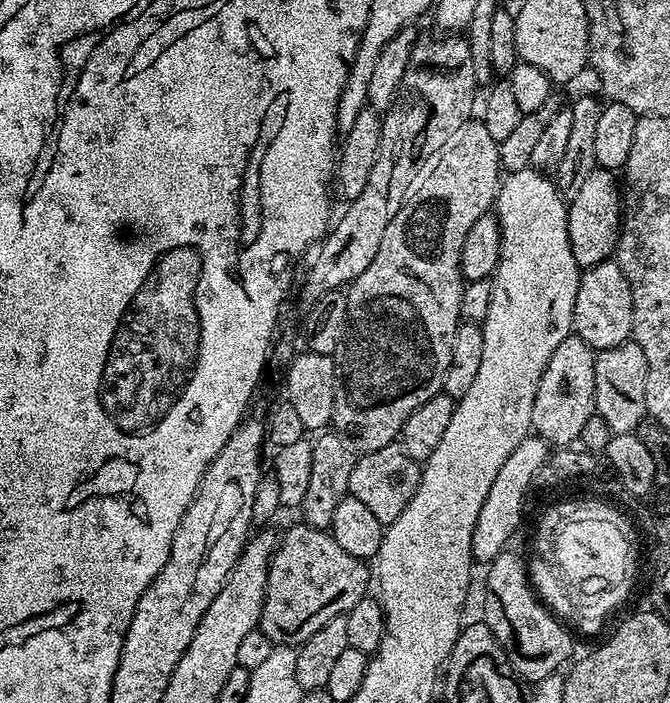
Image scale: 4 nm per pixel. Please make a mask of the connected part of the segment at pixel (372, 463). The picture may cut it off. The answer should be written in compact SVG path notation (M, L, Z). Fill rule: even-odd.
M393 442L373 452L357 455L354 470L350 470L348 495L358 498L380 524L387 526L397 520L406 506L410 506L410 498L414 498L420 485L421 471L421 461L410 458L403 443Z

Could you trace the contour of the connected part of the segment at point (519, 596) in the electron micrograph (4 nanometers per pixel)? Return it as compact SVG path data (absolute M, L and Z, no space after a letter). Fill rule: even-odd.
M505 550L490 561L488 568L488 593L484 597L482 620L490 626L494 638L498 638L508 655L508 667L524 682L535 682L552 672L560 672L569 663L572 636L537 596L529 580L529 565L525 558Z

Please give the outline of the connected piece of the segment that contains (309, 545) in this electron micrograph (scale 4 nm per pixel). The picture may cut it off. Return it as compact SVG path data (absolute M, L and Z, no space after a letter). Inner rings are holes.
M297 522L285 536L279 537L276 545L276 553L272 556L272 561L268 567L268 585L266 586L266 594L264 595L264 605L262 606L262 614L260 615L259 635L264 635L272 646L299 646L306 643L317 630L322 630L322 626L326 626L326 622L330 622L330 618L338 618L350 611L354 606L358 606L358 602L363 596L369 595L368 589L368 572L370 576L370 568L367 563L358 558L354 558L354 554L346 554L346 550L342 550L342 546L338 546L338 542L334 542L334 538L324 530L312 528L309 524Z

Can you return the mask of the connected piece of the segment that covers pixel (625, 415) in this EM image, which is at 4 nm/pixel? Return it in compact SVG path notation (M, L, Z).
M629 338L623 344L613 348L602 348L596 352L594 362L594 398L596 399L595 413L606 420L606 425L613 434L617 432L635 433L642 418L648 415L646 410L646 354L642 354L642 346Z

